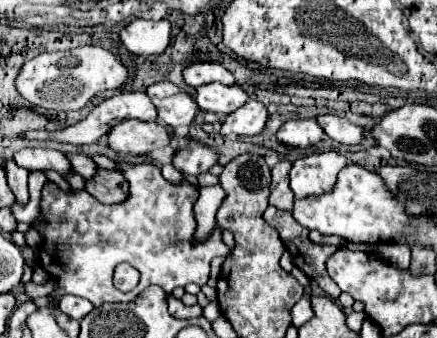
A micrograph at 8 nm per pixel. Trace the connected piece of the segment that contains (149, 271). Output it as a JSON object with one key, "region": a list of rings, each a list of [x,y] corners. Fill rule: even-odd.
{"region":[[[119,163],[119,167],[123,169],[125,179],[129,181],[129,199],[125,203],[117,203],[117,205],[103,205],[87,191],[63,193],[51,181],[45,185],[41,207],[43,207],[47,225],[37,227],[37,229],[45,237],[45,243],[39,249],[41,267],[51,277],[55,277],[55,281],[59,285],[51,293],[51,297],[59,299],[65,293],[75,293],[75,295],[89,300],[94,307],[99,307],[107,301],[127,303],[127,301],[135,301],[137,295],[143,293],[149,285],[161,285],[167,293],[171,293],[175,287],[185,287],[187,283],[205,285],[210,277],[211,259],[227,257],[227,245],[223,245],[223,241],[221,241],[221,227],[215,227],[213,235],[207,241],[203,241],[203,243],[193,241],[197,225],[193,219],[193,203],[199,197],[199,191],[195,187],[191,187],[187,181],[183,181],[181,185],[171,185],[169,181],[163,179],[161,169],[151,163],[141,163],[141,165]],[[117,263],[129,263],[141,273],[139,285],[129,293],[115,289],[115,285],[111,281],[113,269]]]}

